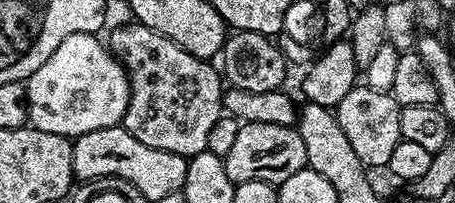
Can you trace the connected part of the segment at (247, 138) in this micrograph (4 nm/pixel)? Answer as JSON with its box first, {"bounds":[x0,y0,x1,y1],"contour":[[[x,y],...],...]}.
{"bounds":[224,123,307,184],"contour":[[[241,123],[236,132],[236,141],[224,161],[228,168],[228,180],[235,184],[248,180],[281,184],[288,180],[288,176],[296,176],[296,172],[307,169],[304,140],[300,140],[294,126],[280,124]]]}

